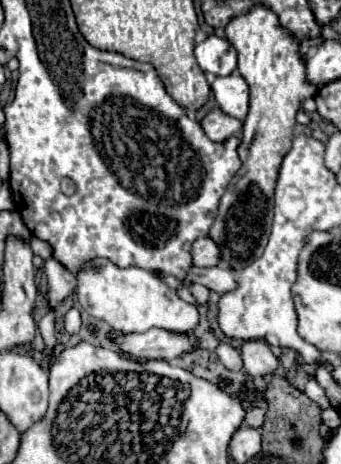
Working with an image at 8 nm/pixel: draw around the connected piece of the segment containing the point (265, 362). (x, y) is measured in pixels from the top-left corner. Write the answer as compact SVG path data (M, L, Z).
M260 339L246 341L242 345L242 359L244 359L244 369L250 377L272 375L278 367L278 357L270 351L270 345Z

